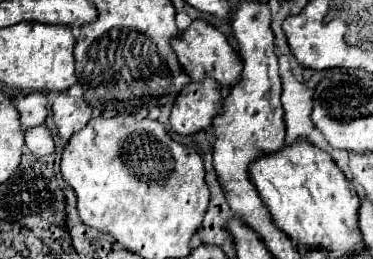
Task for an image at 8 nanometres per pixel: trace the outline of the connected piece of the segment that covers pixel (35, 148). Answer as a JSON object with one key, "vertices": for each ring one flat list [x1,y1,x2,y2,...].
{"vertices":[[45,124,25,130,25,148,35,156,47,156,55,150,51,132,47,130]]}

